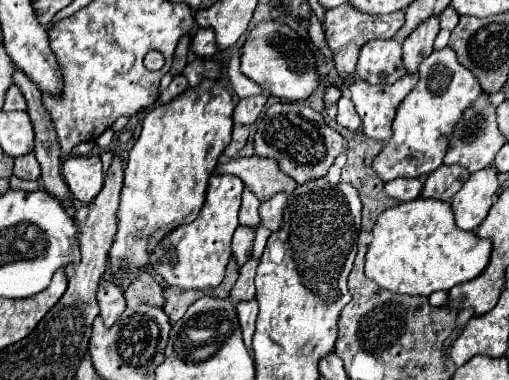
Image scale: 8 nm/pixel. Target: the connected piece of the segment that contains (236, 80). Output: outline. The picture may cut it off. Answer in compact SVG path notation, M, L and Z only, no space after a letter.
M236 48L230 56L230 62L228 62L228 78L230 78L230 84L232 84L232 90L240 96L240 98L246 98L246 96L256 96L256 94L262 94L262 88L256 86L248 76L242 74L240 70L240 48Z

